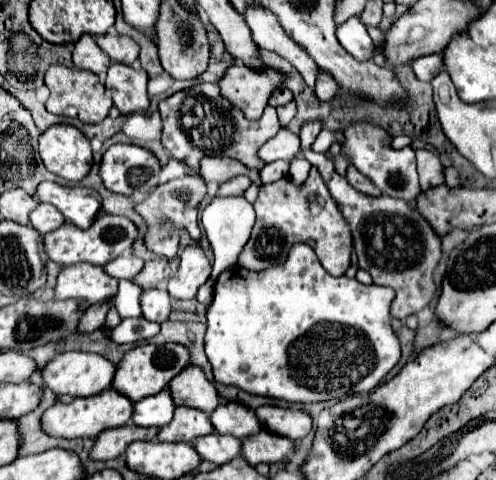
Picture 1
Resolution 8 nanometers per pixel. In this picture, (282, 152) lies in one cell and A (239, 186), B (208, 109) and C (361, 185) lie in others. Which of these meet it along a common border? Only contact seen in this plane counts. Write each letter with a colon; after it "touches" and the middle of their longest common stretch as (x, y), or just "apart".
A: apart
B: touches (263, 144)
C: apart

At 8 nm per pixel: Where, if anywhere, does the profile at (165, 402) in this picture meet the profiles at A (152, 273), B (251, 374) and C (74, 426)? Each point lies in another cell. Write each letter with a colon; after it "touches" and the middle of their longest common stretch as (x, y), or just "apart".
A: apart
B: apart
C: touches (132, 411)

